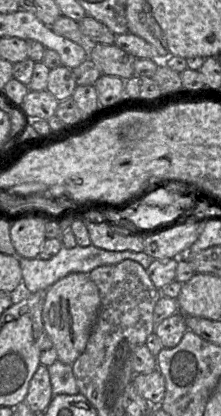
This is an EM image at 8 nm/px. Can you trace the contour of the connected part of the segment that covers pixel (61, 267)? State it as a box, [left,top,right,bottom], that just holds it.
[19,244,154,294]

